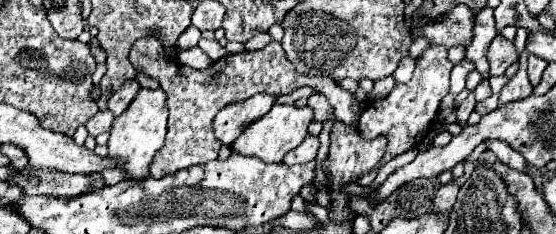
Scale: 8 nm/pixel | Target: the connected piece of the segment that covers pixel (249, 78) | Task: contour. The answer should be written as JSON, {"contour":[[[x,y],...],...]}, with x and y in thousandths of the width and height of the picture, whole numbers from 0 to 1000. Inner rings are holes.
{"contour":[[[257,158],[243,175],[232,226],[232,269],[243,286],[243,303],[261,312],[264,329],[286,346],[286,363],[300,397],[300,449],[304,449],[304,534],[297,577],[297,620],[290,645],[279,654],[279,679],[272,688],[272,756],[290,765],[297,748],[311,748],[326,731],[329,714],[358,705],[390,679],[394,662],[394,594],[387,594],[383,568],[383,509],[387,491],[415,449],[433,440],[437,423],[448,423],[462,397],[480,406],[516,406],[538,372],[559,363],[568,389],[585,406],[594,449],[599,449],[599,479],[606,517],[621,517],[628,543],[642,551],[646,526],[646,440],[635,423],[631,397],[624,397],[599,338],[588,325],[567,329],[559,321],[538,321],[523,261],[513,244],[513,218],[505,209],[505,184],[487,175],[469,218],[433,218],[423,235],[405,235],[401,252],[379,269],[379,286],[354,303],[336,278],[326,278],[318,261],[304,261],[297,244],[297,201],[279,175],[275,158]]]}

